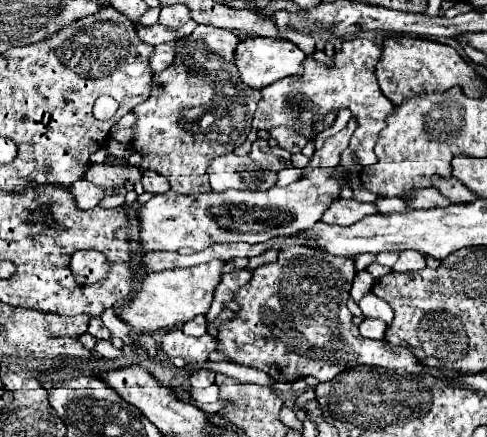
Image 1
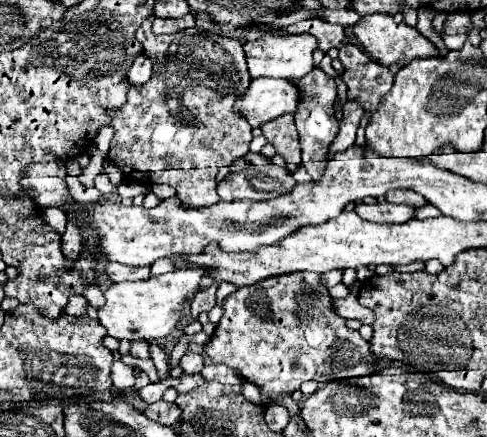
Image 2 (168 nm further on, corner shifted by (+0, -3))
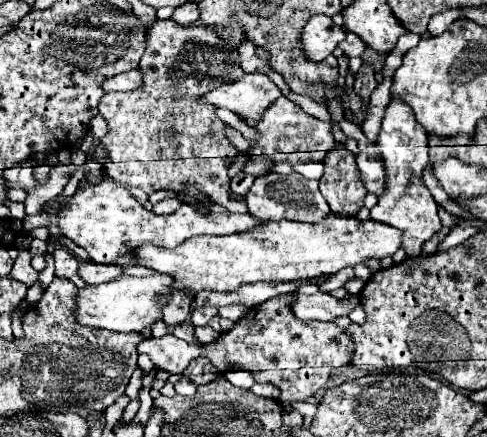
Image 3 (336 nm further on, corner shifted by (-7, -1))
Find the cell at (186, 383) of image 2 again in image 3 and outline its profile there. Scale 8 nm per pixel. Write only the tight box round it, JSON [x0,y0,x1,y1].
[175,377,197,396]

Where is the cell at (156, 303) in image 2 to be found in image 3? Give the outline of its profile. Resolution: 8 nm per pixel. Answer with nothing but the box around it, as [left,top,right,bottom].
[76,273,174,333]

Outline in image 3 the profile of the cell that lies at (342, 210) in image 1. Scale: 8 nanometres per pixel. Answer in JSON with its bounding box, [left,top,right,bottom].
[370,101,442,255]

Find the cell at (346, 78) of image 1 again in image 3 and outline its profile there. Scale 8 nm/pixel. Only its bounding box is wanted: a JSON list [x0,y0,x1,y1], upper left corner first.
[204,73,284,127]

